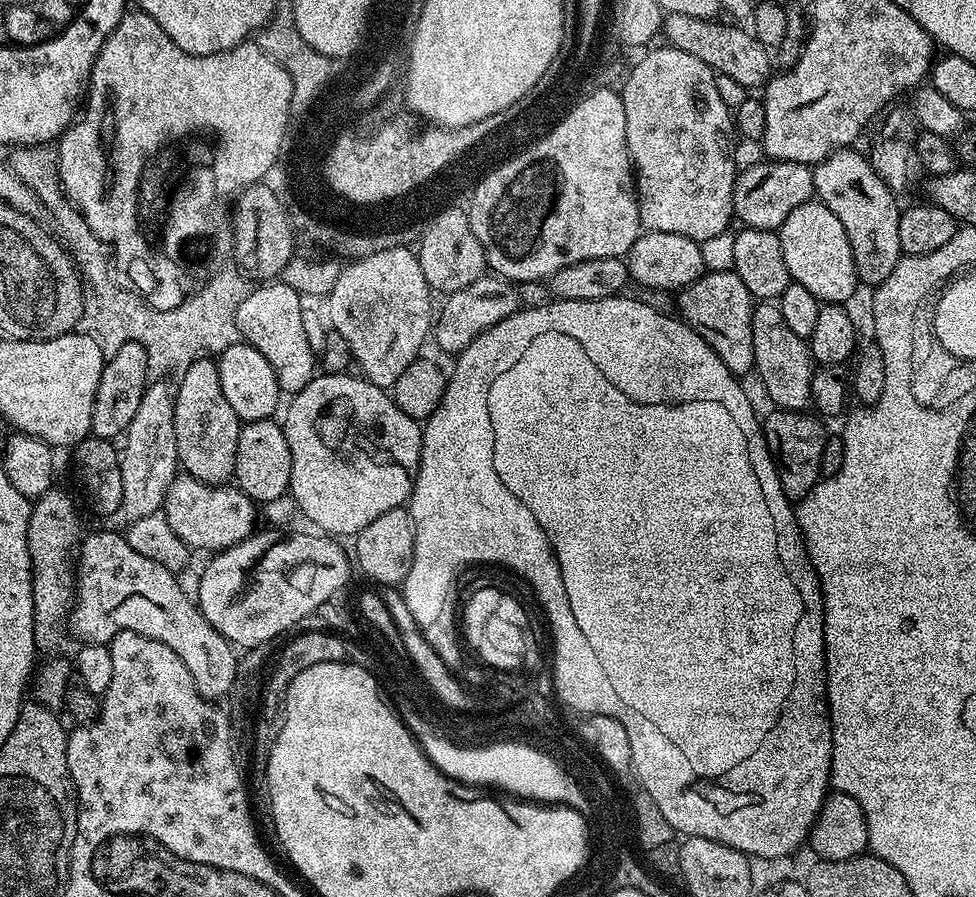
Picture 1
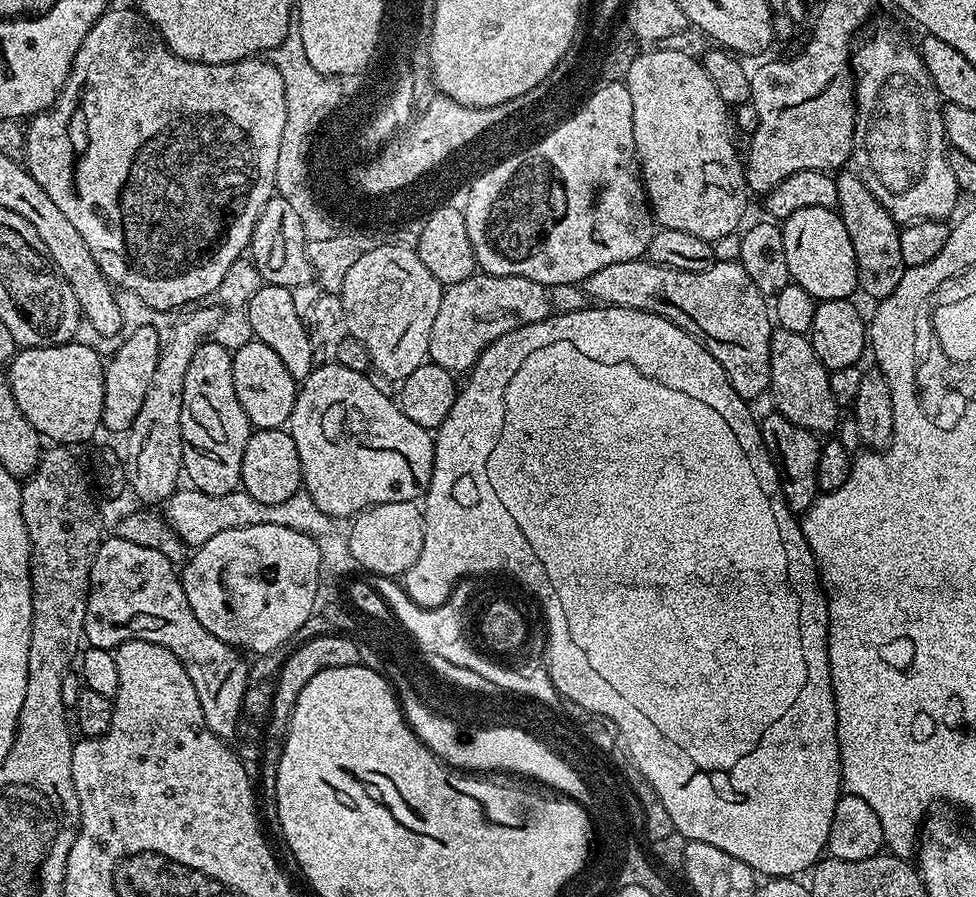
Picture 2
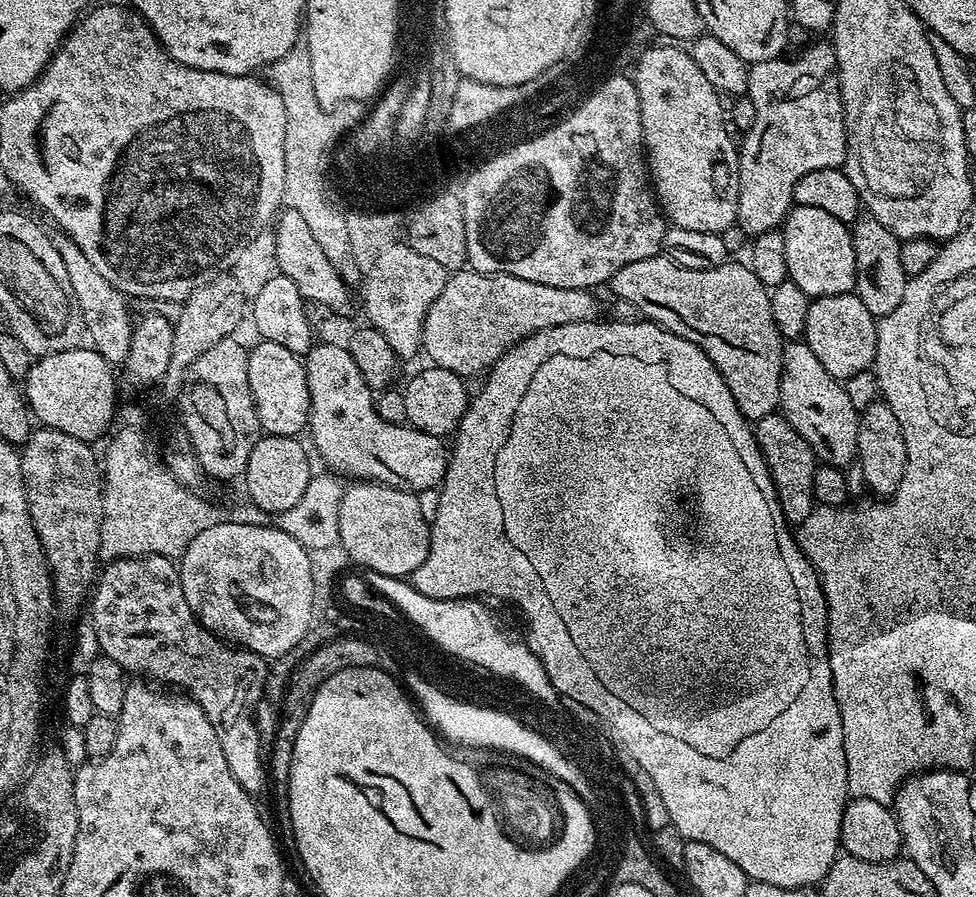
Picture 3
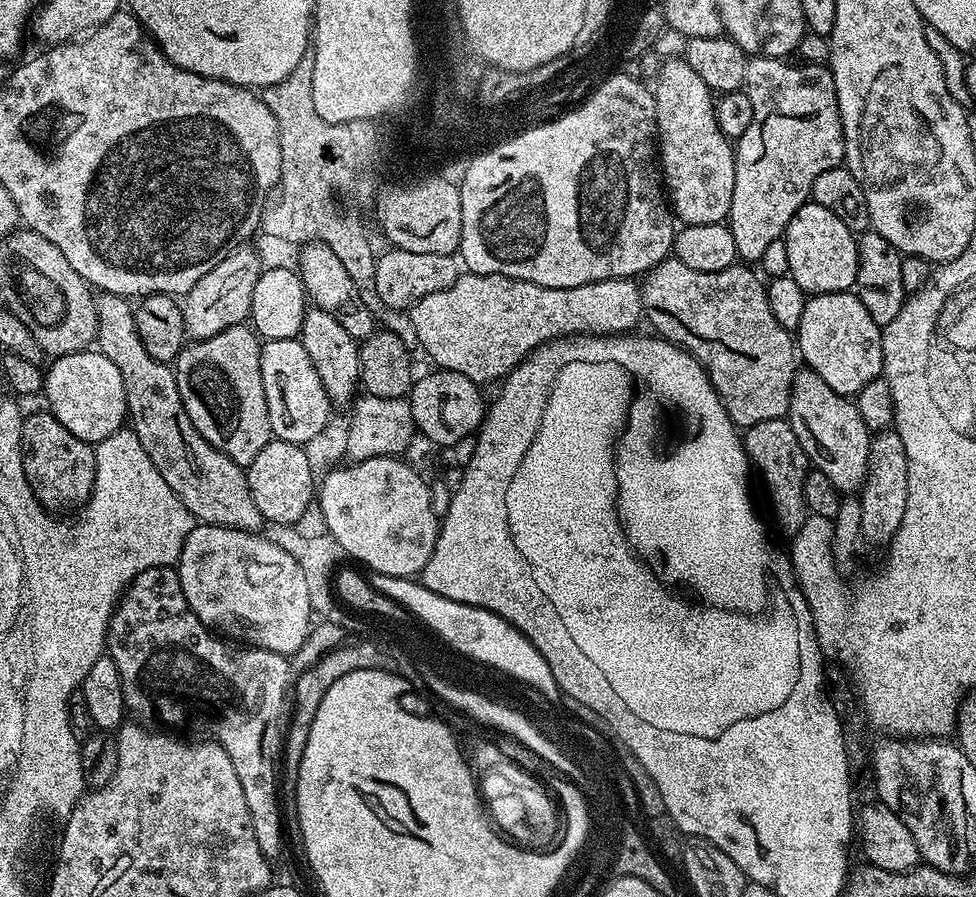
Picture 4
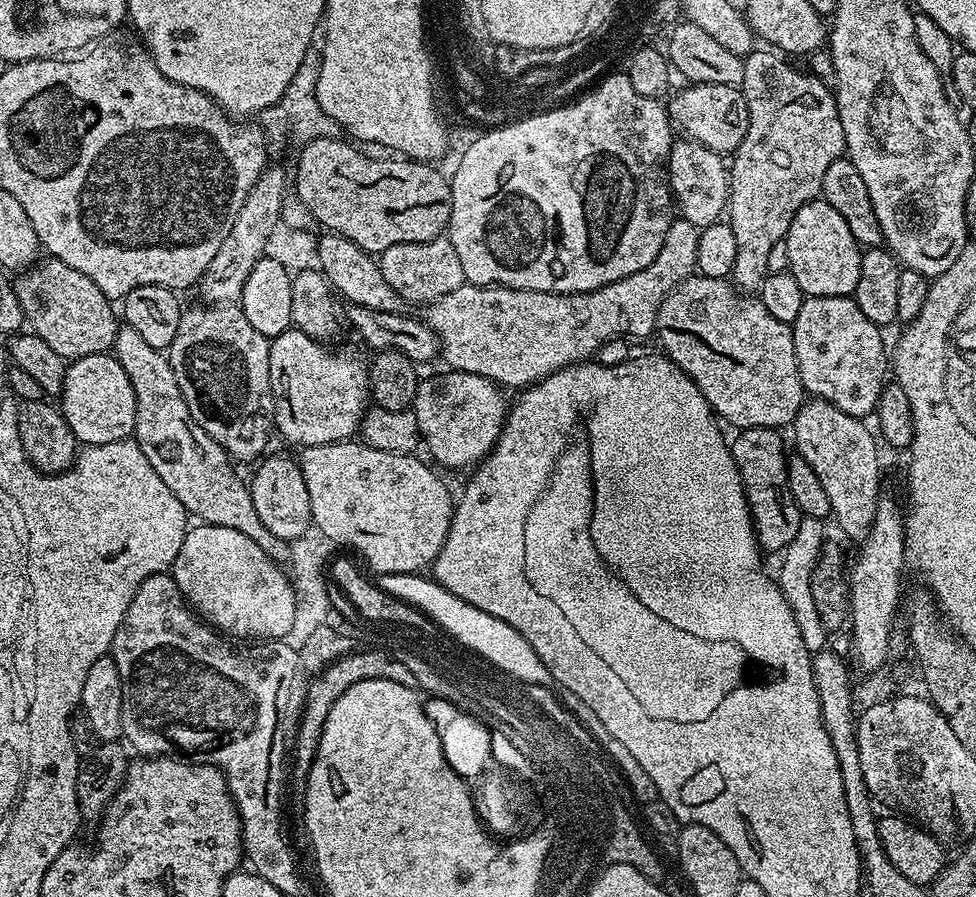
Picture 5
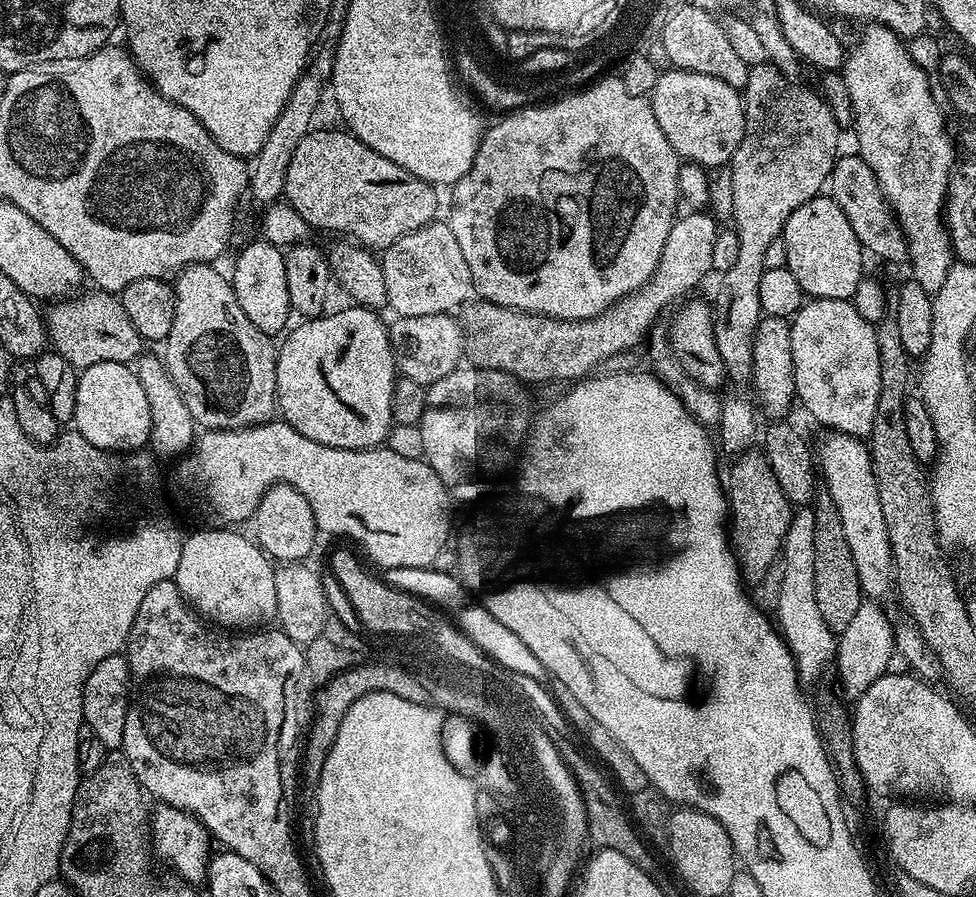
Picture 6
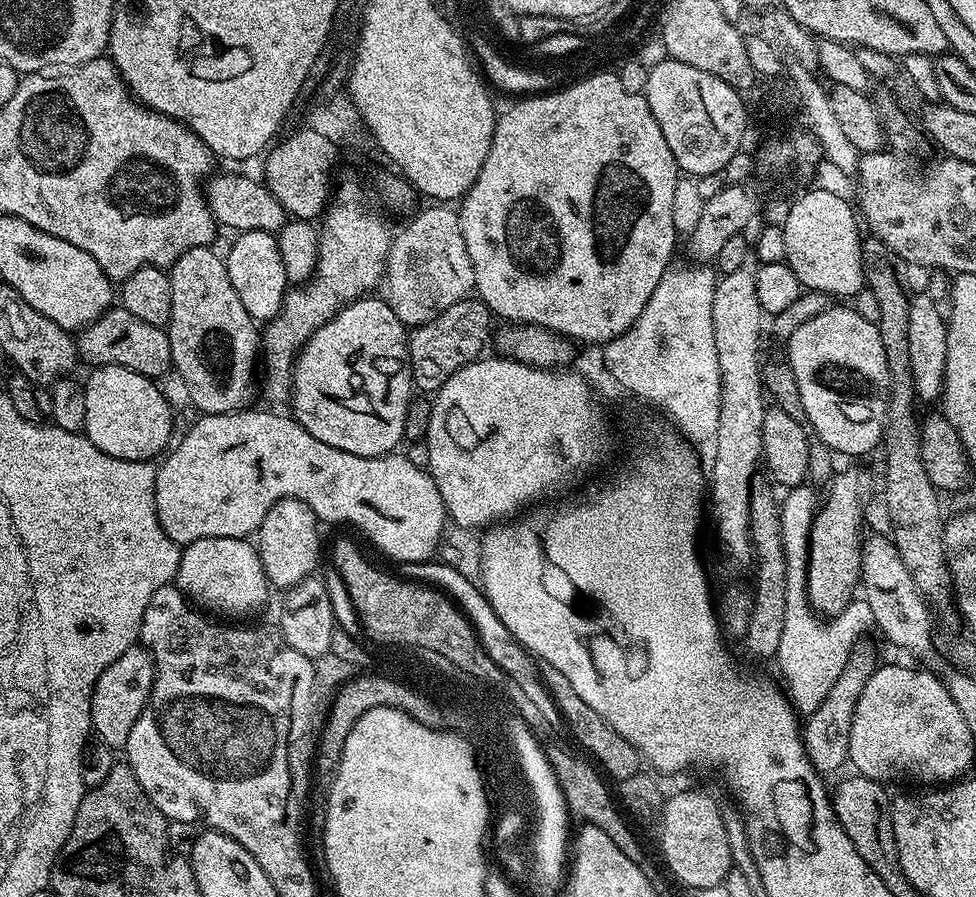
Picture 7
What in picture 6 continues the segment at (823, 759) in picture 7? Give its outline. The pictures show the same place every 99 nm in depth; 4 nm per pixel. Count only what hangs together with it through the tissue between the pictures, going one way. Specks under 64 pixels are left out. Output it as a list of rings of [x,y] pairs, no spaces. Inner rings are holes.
[[[863,602],[858,606],[858,610],[854,613],[854,618],[850,624],[846,626],[844,632],[839,633],[838,645],[834,657],[834,668],[840,675],[839,691],[849,696],[852,702],[860,699],[862,693],[870,690],[870,686],[874,686],[874,682],[878,682],[878,678],[882,678],[892,667],[892,657],[896,652],[896,629],[893,621],[888,621],[886,613],[880,609],[881,605],[876,602]]]

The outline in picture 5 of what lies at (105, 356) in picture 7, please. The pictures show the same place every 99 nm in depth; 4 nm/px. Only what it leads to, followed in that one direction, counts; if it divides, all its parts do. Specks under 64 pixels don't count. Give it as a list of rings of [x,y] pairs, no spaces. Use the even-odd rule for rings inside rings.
[[[44,258],[23,269],[14,283],[27,327],[65,361],[113,351],[118,327],[117,309],[116,312],[112,309],[113,301],[98,290],[86,274],[78,274],[74,266],[66,266],[61,260]]]

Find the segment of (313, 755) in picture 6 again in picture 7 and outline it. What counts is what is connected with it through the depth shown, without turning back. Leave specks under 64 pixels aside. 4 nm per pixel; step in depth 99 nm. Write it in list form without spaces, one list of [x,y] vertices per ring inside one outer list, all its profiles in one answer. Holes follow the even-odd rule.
[[[357,674],[341,686],[339,692],[331,697],[324,728],[316,740],[316,759],[314,761],[314,784],[317,789],[326,790],[332,785],[332,776],[336,772],[336,767],[342,754],[342,746],[346,742],[346,734],[358,722],[366,710],[374,710],[378,706],[387,708],[397,708],[406,714],[410,714],[418,722],[422,722],[431,728],[437,727],[441,723],[441,716],[434,710],[434,703],[427,700],[420,692],[415,692],[408,684],[403,684],[400,680],[391,680],[388,676],[363,676]]]

